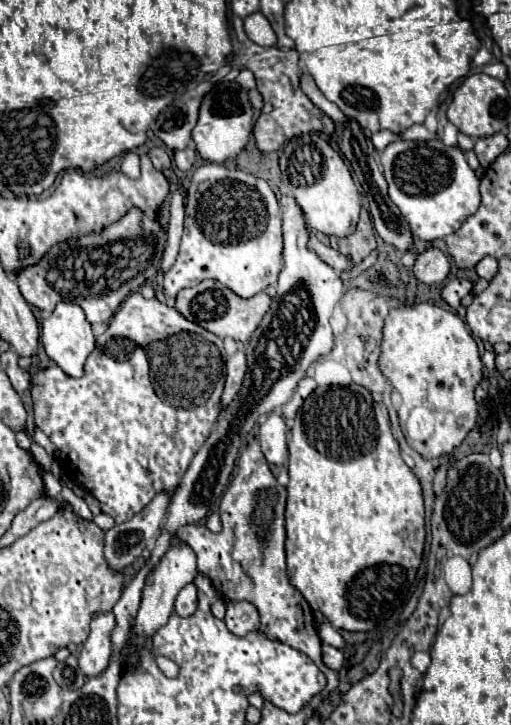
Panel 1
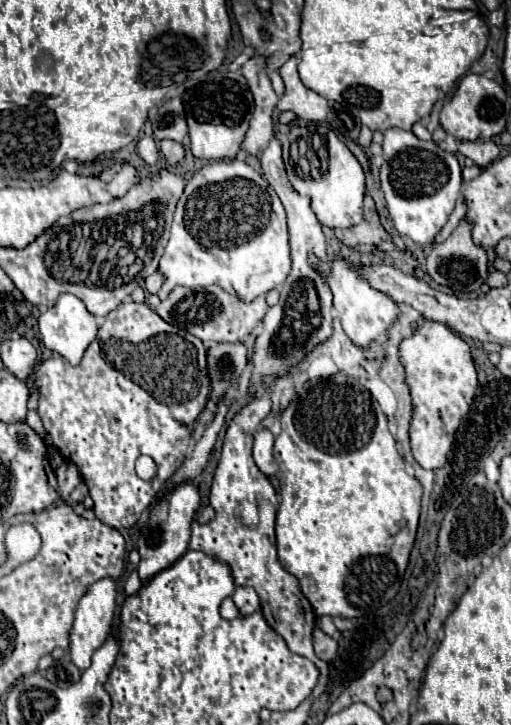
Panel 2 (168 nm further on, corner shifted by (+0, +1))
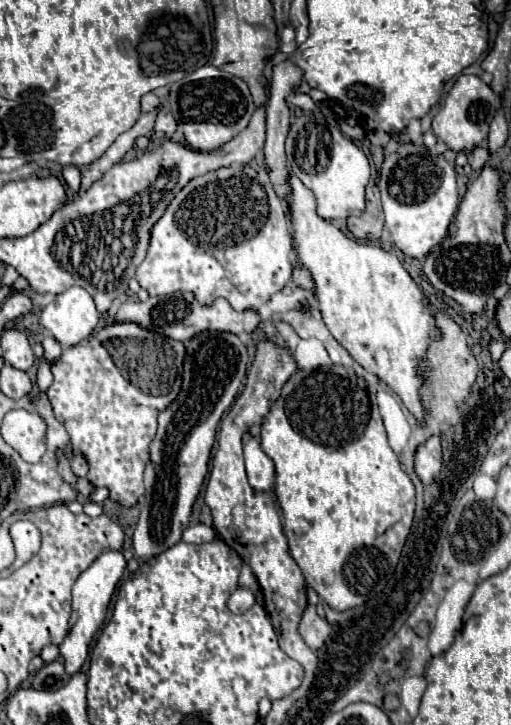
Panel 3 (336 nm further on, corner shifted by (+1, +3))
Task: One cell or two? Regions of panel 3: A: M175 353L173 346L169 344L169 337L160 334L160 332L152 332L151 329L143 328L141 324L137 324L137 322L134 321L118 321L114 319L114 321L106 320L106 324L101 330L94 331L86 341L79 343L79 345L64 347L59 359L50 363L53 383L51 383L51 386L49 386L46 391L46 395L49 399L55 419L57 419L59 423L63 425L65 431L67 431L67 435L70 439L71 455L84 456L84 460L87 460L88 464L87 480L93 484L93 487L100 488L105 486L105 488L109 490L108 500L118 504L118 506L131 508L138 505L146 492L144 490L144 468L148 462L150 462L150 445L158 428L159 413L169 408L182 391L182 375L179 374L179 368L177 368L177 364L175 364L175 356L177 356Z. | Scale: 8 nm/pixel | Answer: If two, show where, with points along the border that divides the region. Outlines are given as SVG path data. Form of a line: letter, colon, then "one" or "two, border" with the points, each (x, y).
A: one

